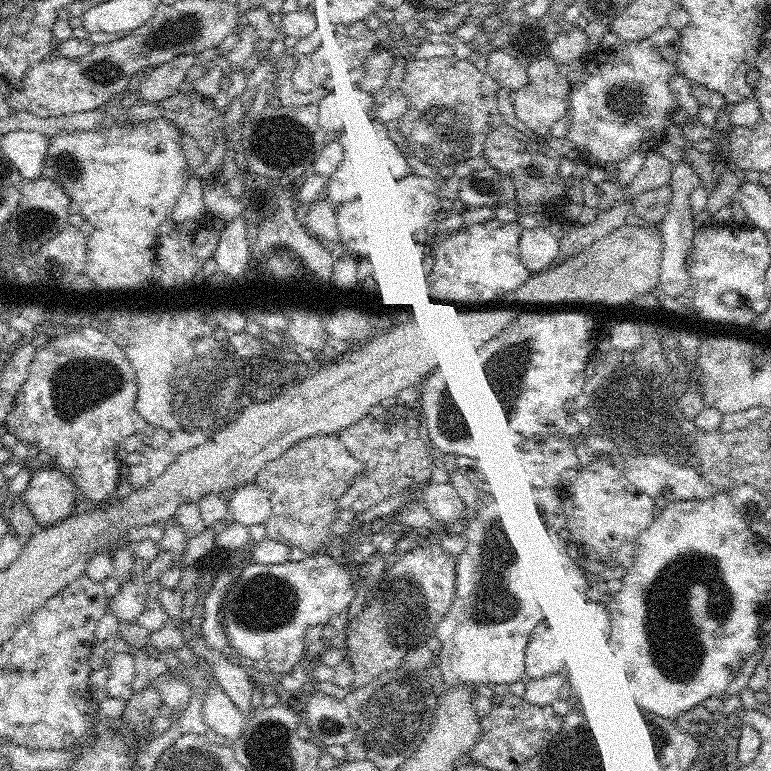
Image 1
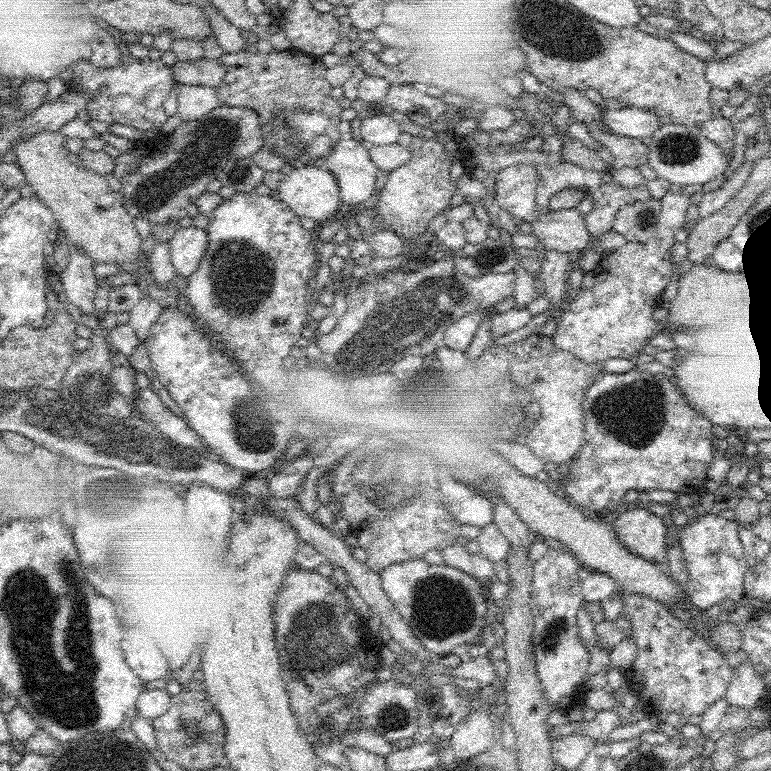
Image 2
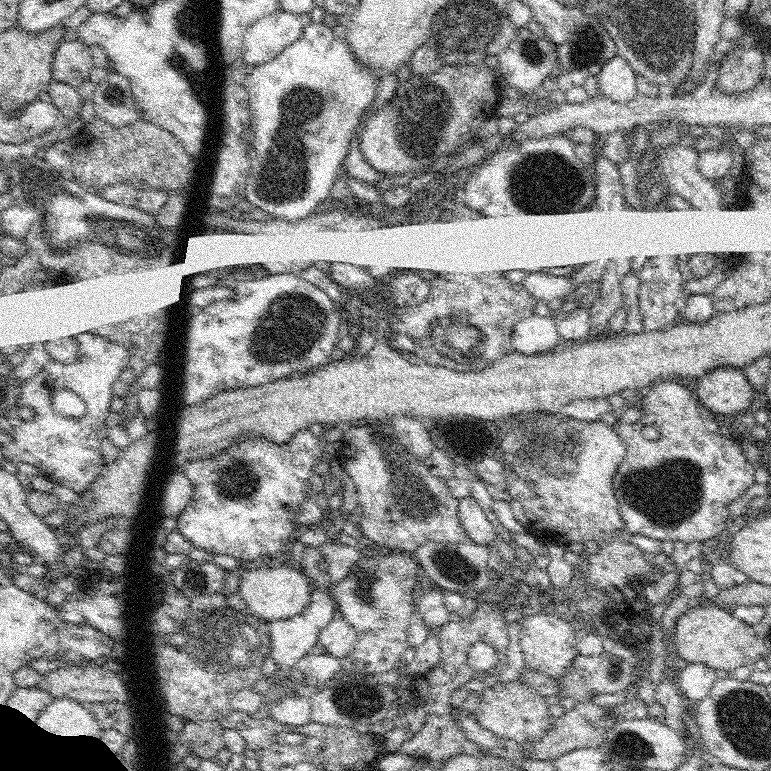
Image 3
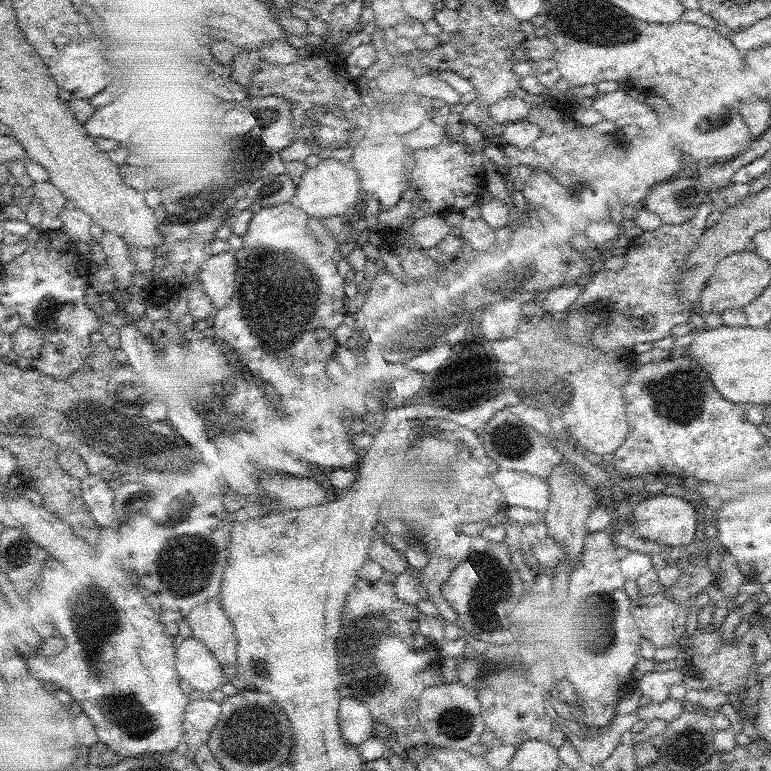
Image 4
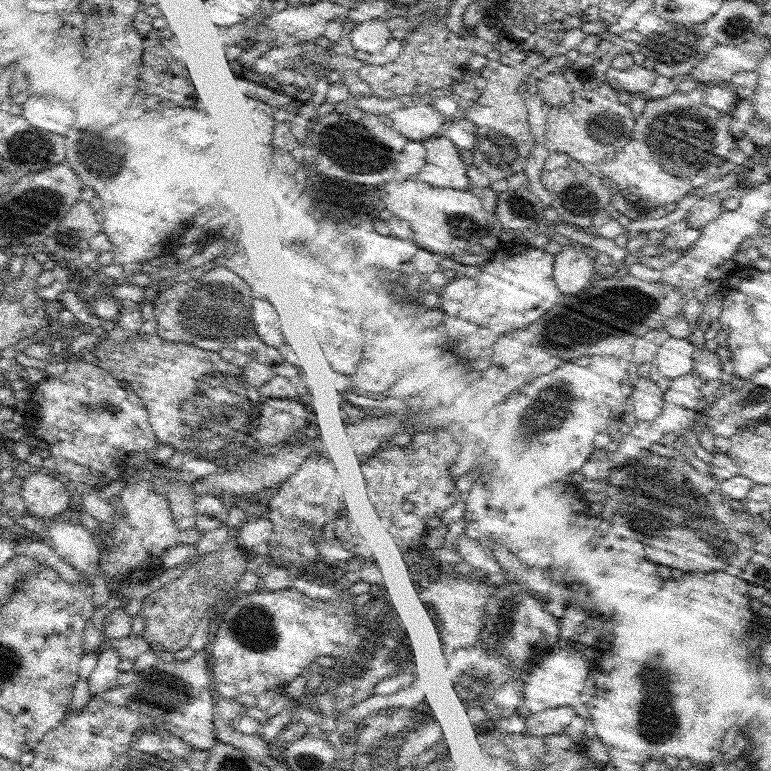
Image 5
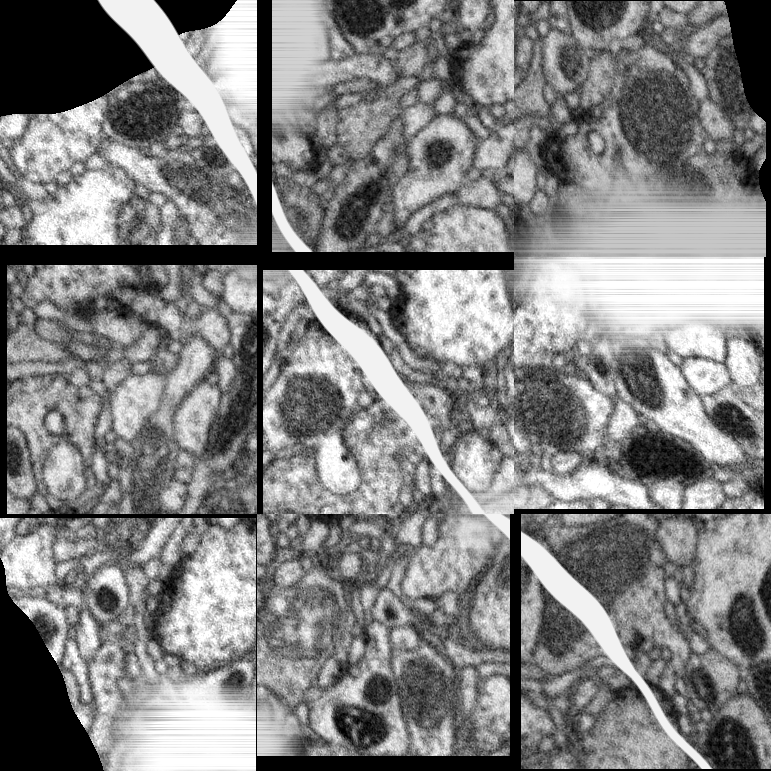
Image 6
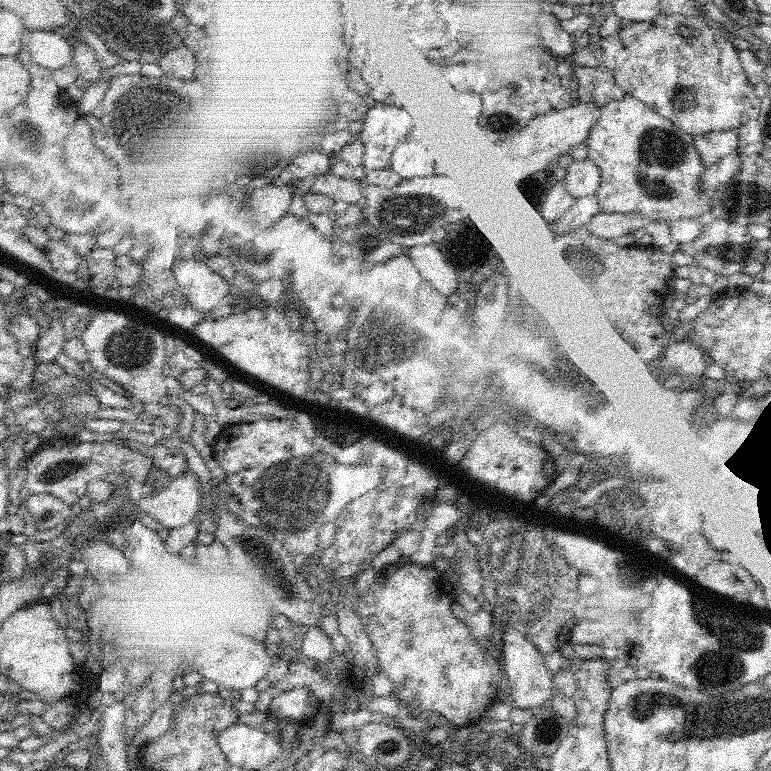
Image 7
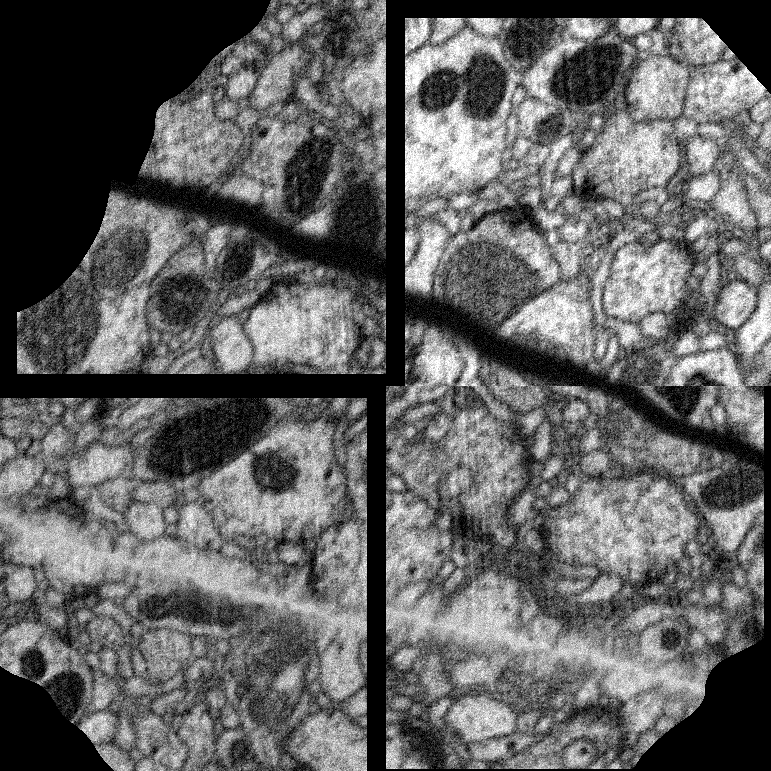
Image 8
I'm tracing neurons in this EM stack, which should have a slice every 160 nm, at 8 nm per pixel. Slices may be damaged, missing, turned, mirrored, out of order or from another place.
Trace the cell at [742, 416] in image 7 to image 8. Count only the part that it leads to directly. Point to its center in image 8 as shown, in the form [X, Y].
[702, 154]

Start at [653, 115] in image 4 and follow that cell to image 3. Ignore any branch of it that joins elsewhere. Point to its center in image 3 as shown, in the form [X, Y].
[592, 765]

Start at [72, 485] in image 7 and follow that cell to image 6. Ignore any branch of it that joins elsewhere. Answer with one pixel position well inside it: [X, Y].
[283, 144]

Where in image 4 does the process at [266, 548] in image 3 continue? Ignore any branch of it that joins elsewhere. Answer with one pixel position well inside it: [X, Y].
[288, 283]

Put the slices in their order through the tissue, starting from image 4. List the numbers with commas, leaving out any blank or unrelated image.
4, 2, 3, 1, 5, 8, 6, 7

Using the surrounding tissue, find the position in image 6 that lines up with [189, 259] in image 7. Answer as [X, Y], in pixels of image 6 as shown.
[526, 188]

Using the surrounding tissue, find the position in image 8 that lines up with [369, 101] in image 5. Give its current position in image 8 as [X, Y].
[262, 149]

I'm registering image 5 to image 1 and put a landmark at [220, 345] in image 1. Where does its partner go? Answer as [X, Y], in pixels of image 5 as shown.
[239, 386]

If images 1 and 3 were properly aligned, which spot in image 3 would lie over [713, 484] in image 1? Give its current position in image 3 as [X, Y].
[154, 144]

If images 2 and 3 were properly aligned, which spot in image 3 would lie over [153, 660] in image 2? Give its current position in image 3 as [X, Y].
[275, 31]

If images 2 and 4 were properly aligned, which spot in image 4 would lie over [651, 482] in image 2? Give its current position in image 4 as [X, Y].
[697, 463]

